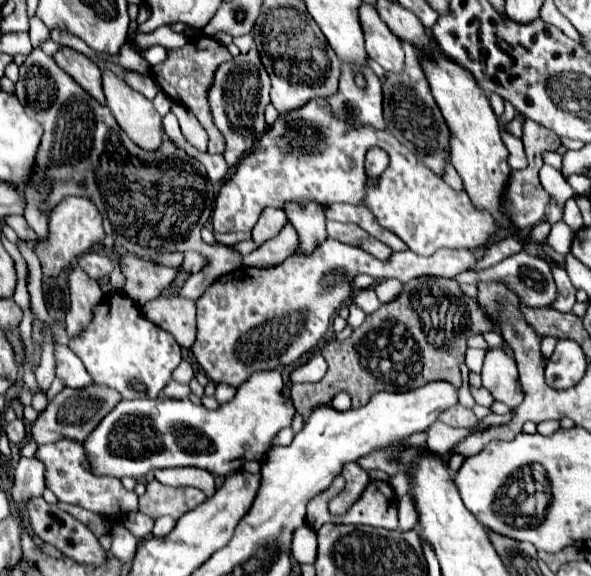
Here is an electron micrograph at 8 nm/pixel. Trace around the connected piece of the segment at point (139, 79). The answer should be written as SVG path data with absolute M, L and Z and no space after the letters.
M125 73L123 79L125 79L125 83L127 83L131 89L139 91L139 93L141 93L143 97L147 97L147 99L153 99L153 97L159 93L159 85L155 83L155 79L153 79L151 75Z

